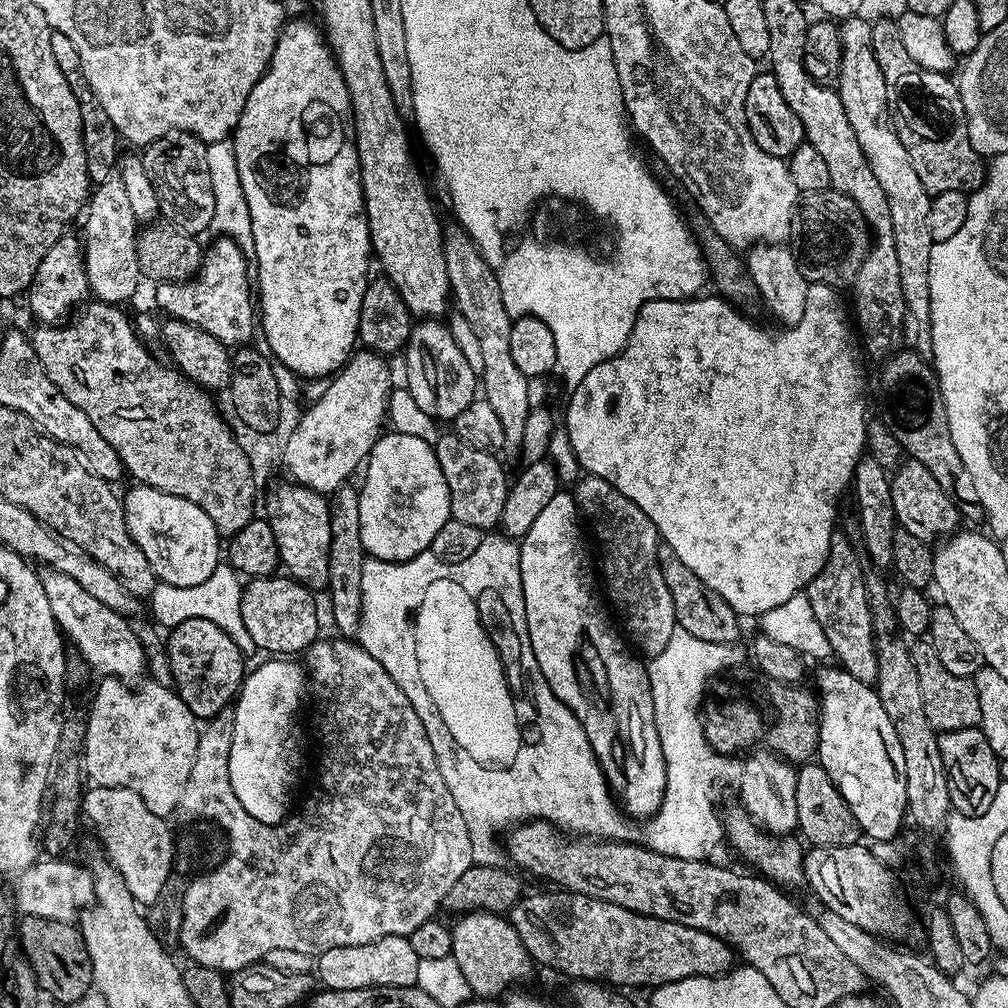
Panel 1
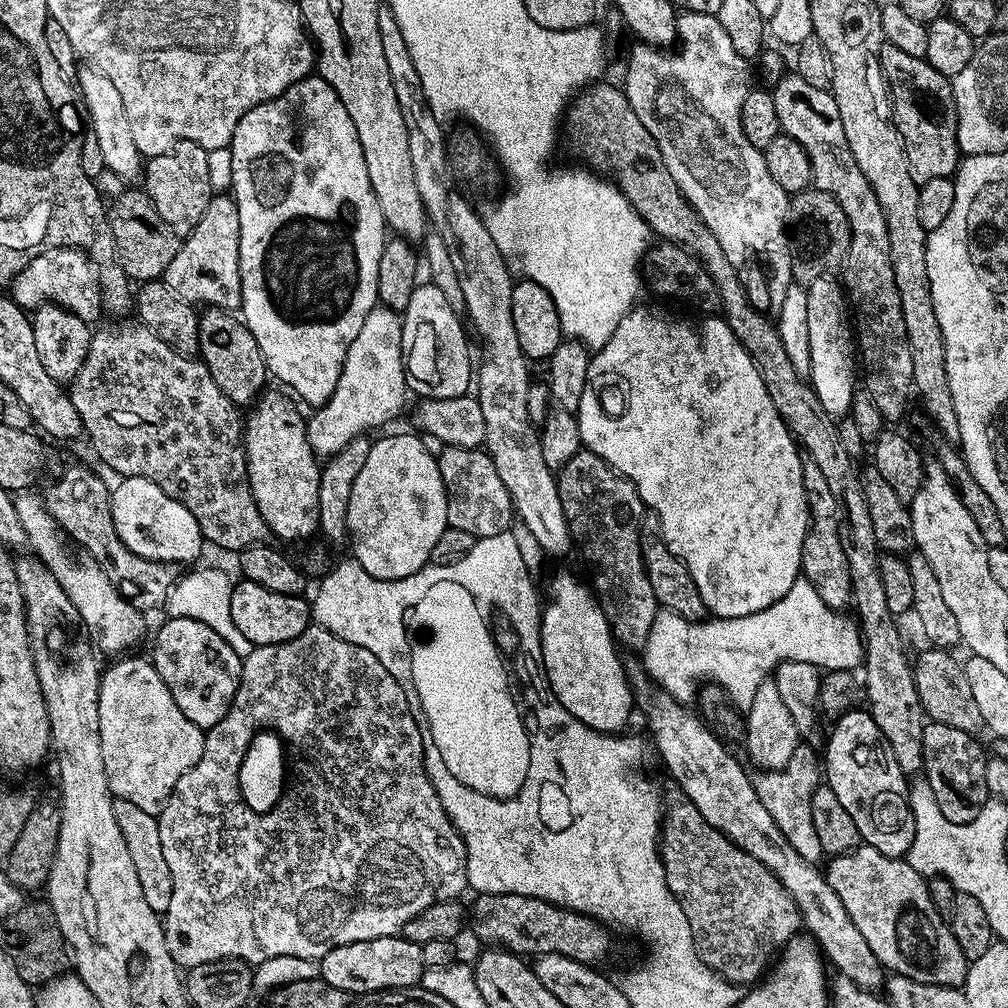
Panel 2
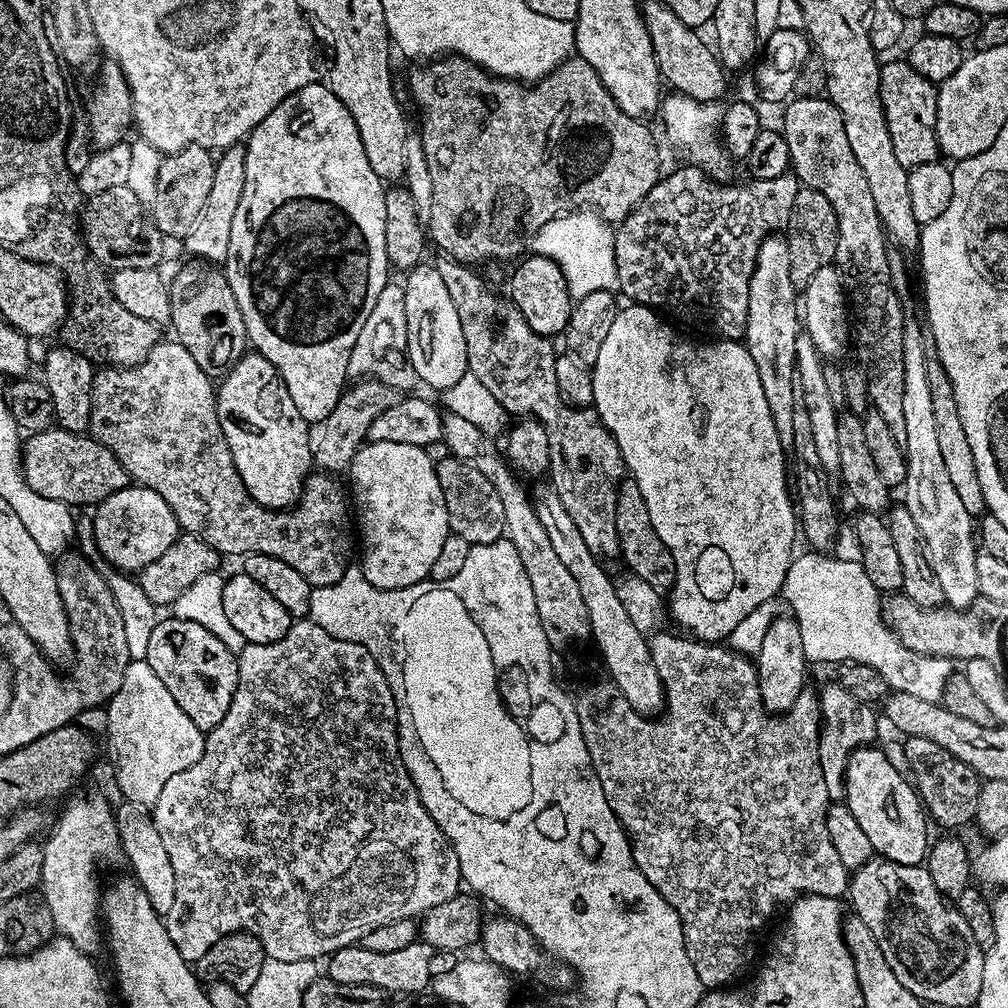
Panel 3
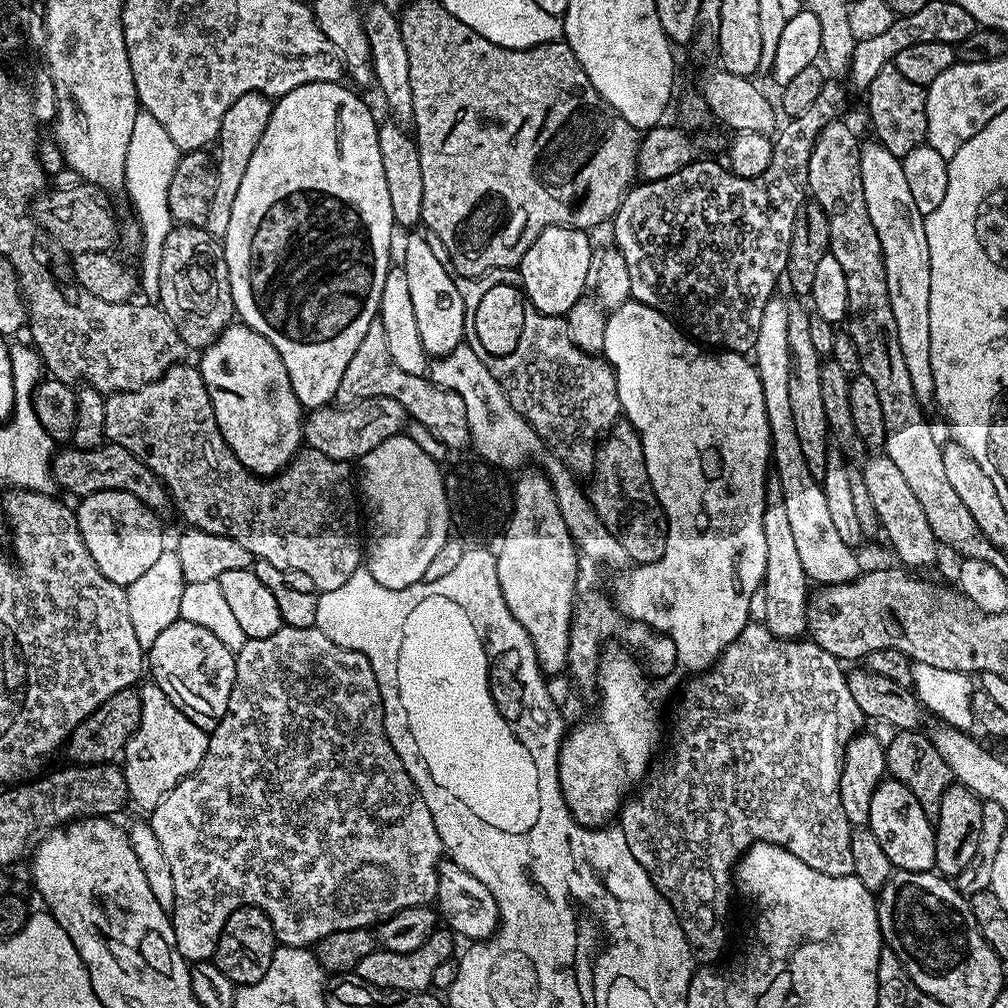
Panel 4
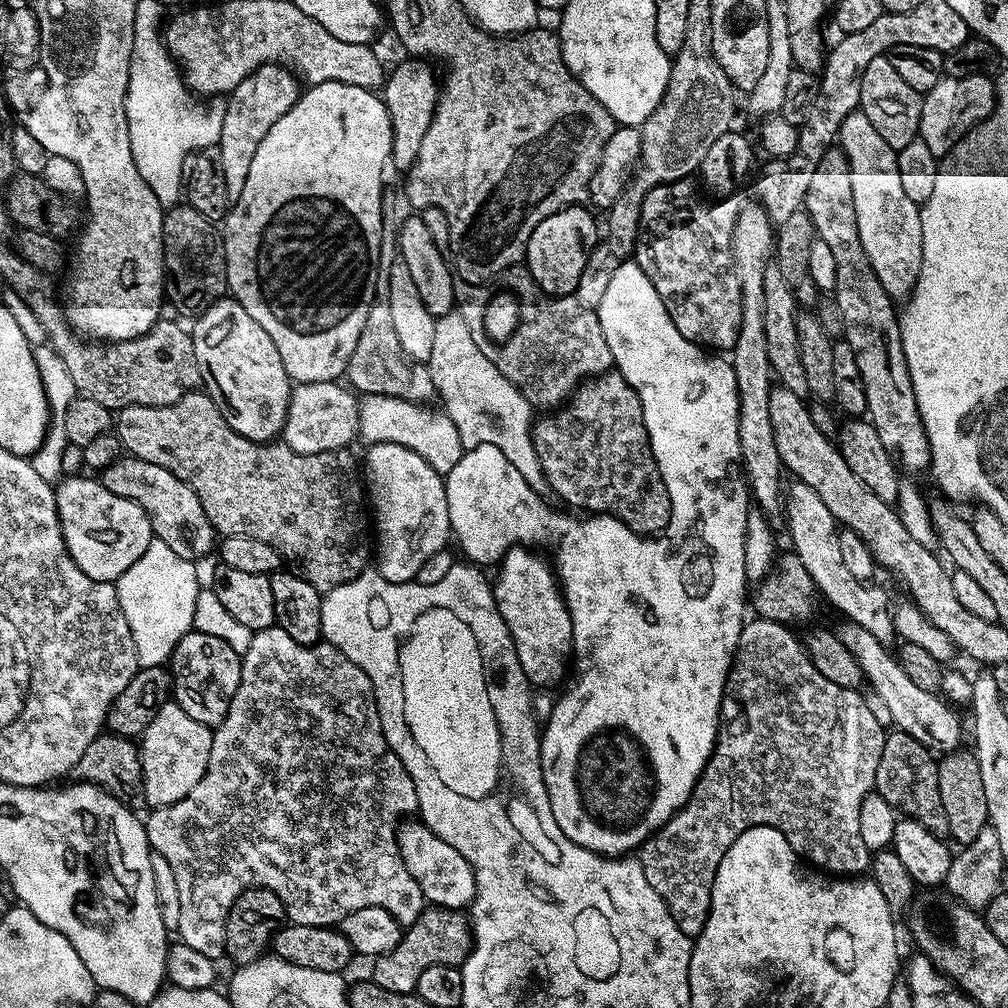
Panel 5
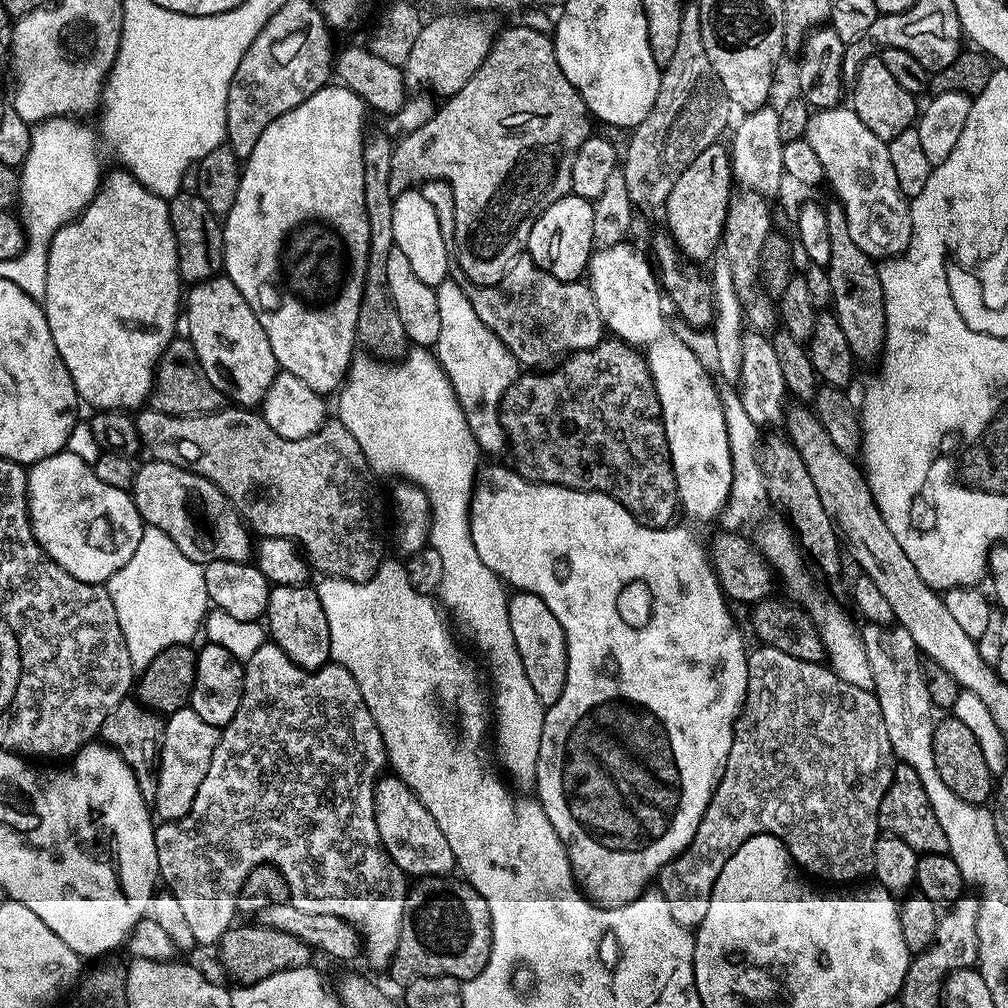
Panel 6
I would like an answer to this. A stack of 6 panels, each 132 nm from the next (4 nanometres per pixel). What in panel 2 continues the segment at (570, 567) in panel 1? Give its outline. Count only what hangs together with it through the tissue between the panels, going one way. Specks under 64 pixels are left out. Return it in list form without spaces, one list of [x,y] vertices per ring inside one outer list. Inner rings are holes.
[[[568,572],[558,573],[549,582],[548,600],[546,596],[546,603],[540,614],[540,662],[544,677],[548,679],[548,687],[565,710],[574,714],[574,718],[578,718],[595,732],[616,734],[621,731],[619,728],[631,718],[632,712],[634,716],[634,697],[632,688],[628,685],[624,660],[616,653],[618,644],[613,639],[611,626],[601,608],[601,601],[594,595],[593,589],[588,584],[587,586]]]

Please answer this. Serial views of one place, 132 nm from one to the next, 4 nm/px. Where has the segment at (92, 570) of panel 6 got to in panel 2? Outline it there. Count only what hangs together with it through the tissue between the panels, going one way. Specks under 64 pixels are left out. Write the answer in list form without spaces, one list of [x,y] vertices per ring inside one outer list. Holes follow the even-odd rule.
[[[126,476],[119,483],[117,488],[115,485],[111,489],[114,530],[118,538],[122,538],[122,542],[134,550],[134,554],[177,566],[199,558],[200,551],[206,548],[206,541],[198,522],[194,522],[194,514],[190,514],[182,502],[167,496],[146,478]]]

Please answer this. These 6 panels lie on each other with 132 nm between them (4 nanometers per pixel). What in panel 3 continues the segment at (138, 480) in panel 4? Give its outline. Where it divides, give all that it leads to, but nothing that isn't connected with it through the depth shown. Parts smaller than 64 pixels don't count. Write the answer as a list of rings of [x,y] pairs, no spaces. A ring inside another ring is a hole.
[[[53,426],[31,433],[23,441],[22,453],[23,472],[30,489],[43,498],[61,500],[69,506],[95,506],[130,484],[122,462],[114,458],[106,445],[88,434],[67,432],[65,428]]]

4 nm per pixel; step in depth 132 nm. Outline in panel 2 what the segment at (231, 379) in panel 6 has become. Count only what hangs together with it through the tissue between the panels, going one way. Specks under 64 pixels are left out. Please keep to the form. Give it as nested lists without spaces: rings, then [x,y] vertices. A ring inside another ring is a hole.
[[[264,390],[257,395],[251,405],[252,413],[246,416],[242,424],[244,453],[248,463],[248,481],[254,494],[254,502],[258,506],[258,514],[266,522],[269,533],[280,540],[308,540],[317,535],[318,522],[318,482],[320,481],[321,465],[312,451],[308,441],[308,425],[306,418],[296,409],[297,401],[286,397],[280,390],[268,392]]]

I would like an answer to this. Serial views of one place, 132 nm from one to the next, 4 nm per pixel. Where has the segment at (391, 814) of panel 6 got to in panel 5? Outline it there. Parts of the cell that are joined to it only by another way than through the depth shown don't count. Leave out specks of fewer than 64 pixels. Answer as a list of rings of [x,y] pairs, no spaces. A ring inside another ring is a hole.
[[[412,818],[401,823],[396,829],[396,841],[402,862],[406,862],[406,870],[410,870],[410,878],[418,882],[429,905],[464,910],[476,899],[476,879],[470,862],[466,862],[454,846],[442,842],[442,838],[438,838],[438,834],[419,819]]]

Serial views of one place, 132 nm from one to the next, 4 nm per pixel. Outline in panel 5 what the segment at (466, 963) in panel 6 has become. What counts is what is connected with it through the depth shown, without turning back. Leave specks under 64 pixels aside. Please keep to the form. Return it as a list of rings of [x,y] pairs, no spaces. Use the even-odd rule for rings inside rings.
[[[425,907],[414,923],[404,928],[404,936],[384,956],[375,957],[371,983],[382,986],[391,992],[415,993],[418,974],[431,964],[463,965],[465,958],[472,953],[472,925],[469,917],[458,908]]]

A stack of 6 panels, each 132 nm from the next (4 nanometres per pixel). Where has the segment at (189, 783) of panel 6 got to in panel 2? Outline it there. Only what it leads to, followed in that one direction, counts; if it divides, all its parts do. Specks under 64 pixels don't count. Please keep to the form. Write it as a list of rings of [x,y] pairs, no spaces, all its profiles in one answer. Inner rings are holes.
[[[134,654],[125,655],[123,658],[120,658],[125,658],[125,660],[120,660],[117,664],[110,665],[109,668],[107,665],[103,669],[100,678],[98,734],[102,734],[102,762],[106,765],[106,782],[110,786],[115,799],[134,802],[134,806],[139,806],[141,810],[146,810],[146,814],[159,817],[160,811],[166,806],[166,802],[174,790],[174,786],[178,786],[178,778],[182,778],[182,774],[186,774],[186,770],[190,770],[198,762],[198,758],[202,758],[206,732],[205,729],[194,726],[194,722],[190,722],[190,718],[186,718],[186,714],[182,714],[182,710],[178,710],[178,702],[174,702],[174,698],[170,694],[166,682],[162,682],[162,678],[158,674],[158,670],[153,666],[151,659],[144,658],[144,660],[139,660],[138,657],[130,655]]]

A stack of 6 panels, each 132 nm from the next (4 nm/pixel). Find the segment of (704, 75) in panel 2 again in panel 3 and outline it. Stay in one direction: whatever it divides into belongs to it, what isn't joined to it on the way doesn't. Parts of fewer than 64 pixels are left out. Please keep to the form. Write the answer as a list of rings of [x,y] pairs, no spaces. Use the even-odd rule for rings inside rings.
[[[681,94],[665,95],[658,109],[659,119],[664,119],[664,132],[670,143],[676,147],[685,165],[700,168],[714,181],[724,182],[732,172],[733,157],[724,147],[718,129],[724,122],[724,108],[719,103],[696,101]],[[780,234],[769,235],[761,243],[754,274],[750,278],[750,306],[743,343],[748,349],[750,358],[754,358],[758,378],[762,381],[762,394],[766,394],[766,406],[770,406],[770,414],[774,418],[774,430],[778,430],[778,438],[785,450],[791,449],[794,442],[794,410],[798,403],[795,346],[802,325],[796,317],[796,300],[798,304],[798,290],[794,282],[790,282],[790,250],[787,239]]]

